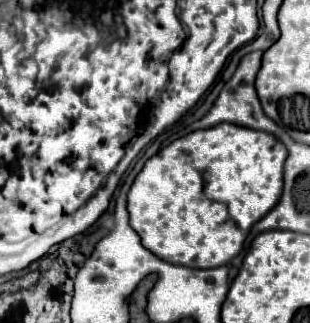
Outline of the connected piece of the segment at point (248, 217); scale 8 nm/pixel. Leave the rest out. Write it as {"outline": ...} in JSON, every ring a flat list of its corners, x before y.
{"outline":[[227,122,207,130,195,130,159,150,137,174,127,194,131,228,139,234,143,246,161,260,189,268,223,266,241,252,251,226,279,202,285,158,285,144,267,132]]}

